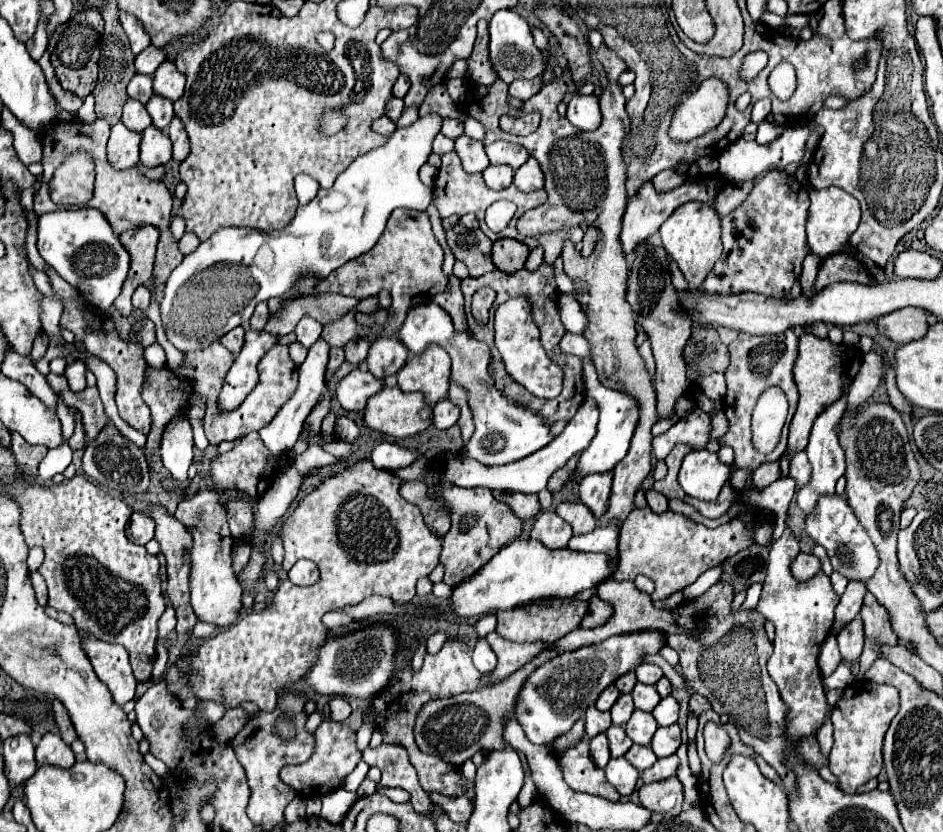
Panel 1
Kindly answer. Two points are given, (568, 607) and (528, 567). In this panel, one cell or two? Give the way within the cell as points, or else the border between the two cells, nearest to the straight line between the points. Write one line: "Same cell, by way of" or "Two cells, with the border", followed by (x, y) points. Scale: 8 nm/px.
Two cells, with the border (495, 614), (496, 610), (511, 610), (512, 608), (525, 606), (530, 602), (534, 602), (534, 600), (541, 600), (542, 598), (571, 598), (576, 595)

